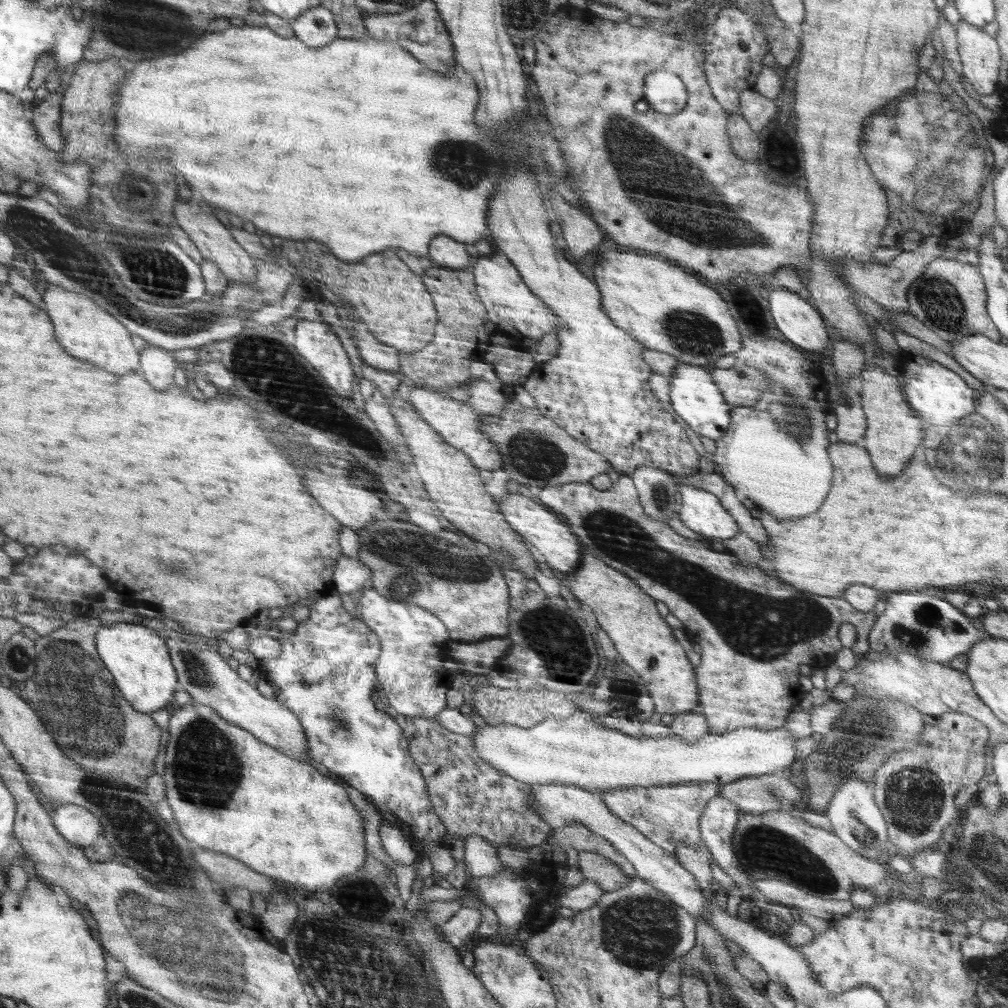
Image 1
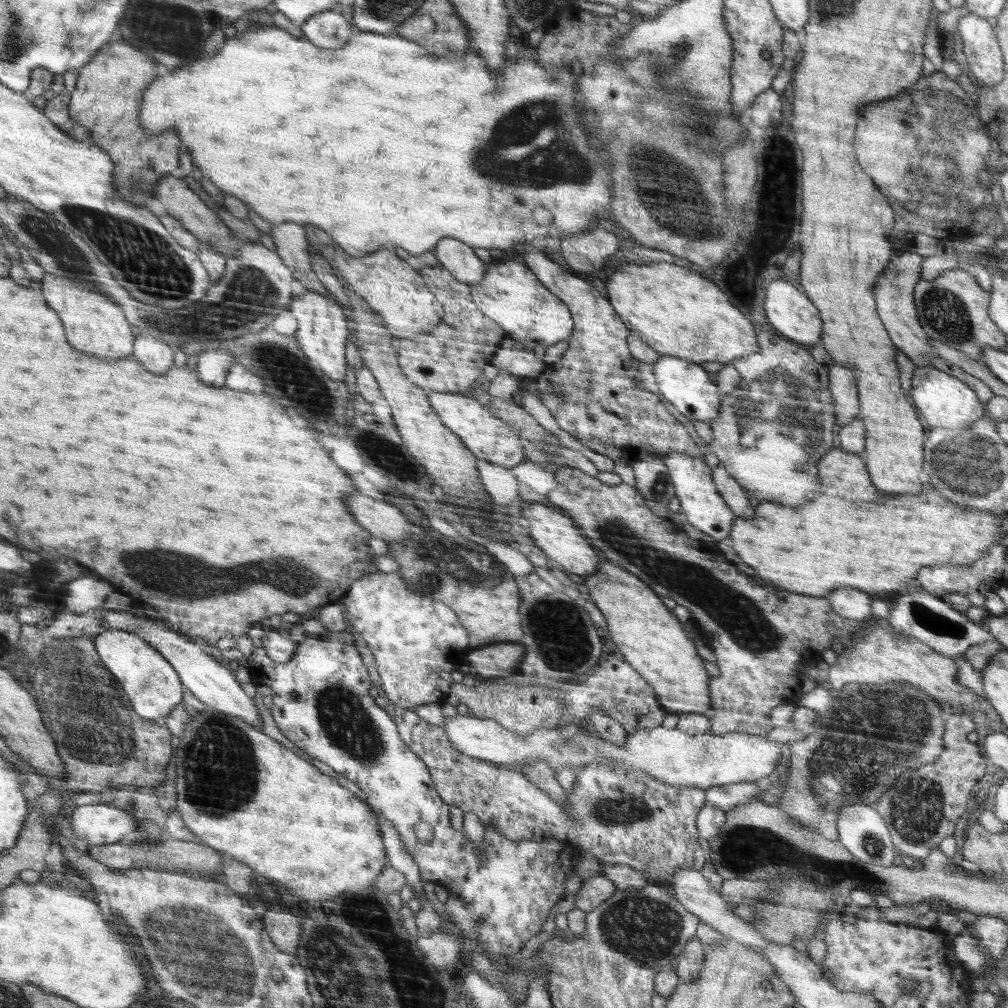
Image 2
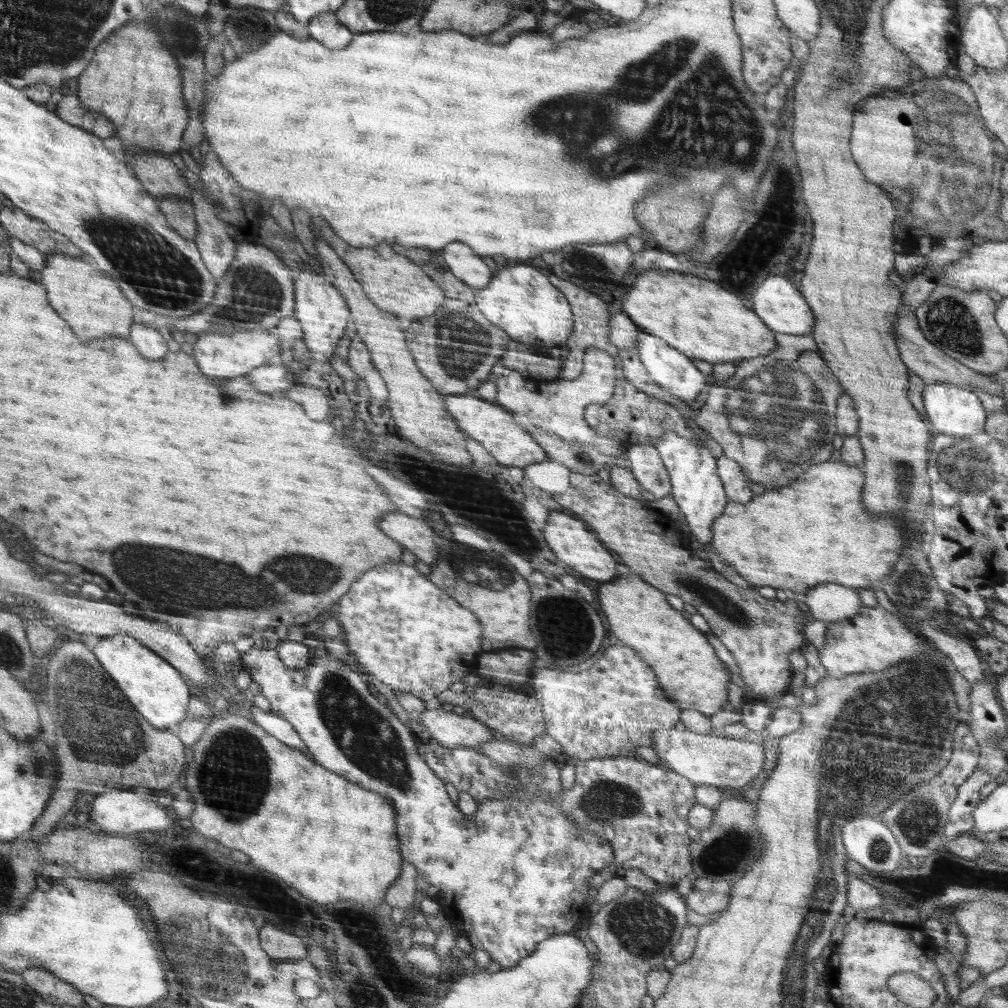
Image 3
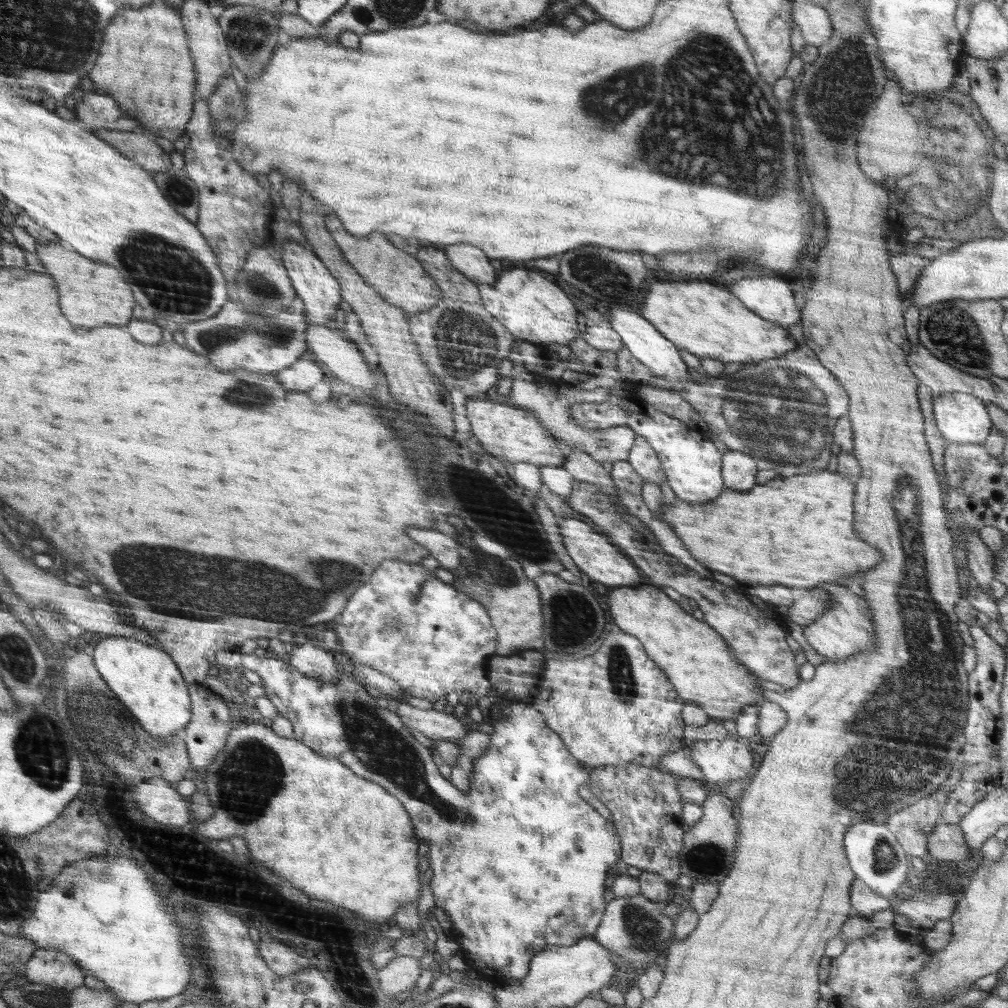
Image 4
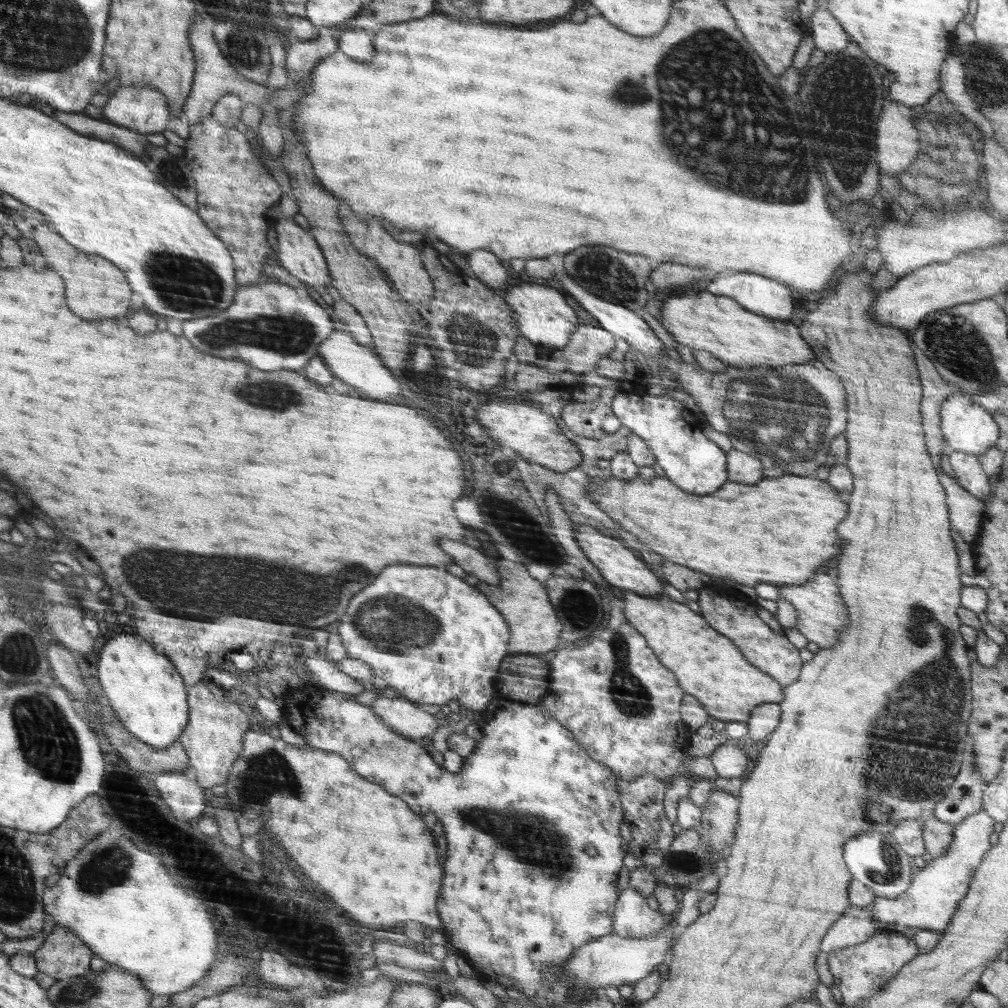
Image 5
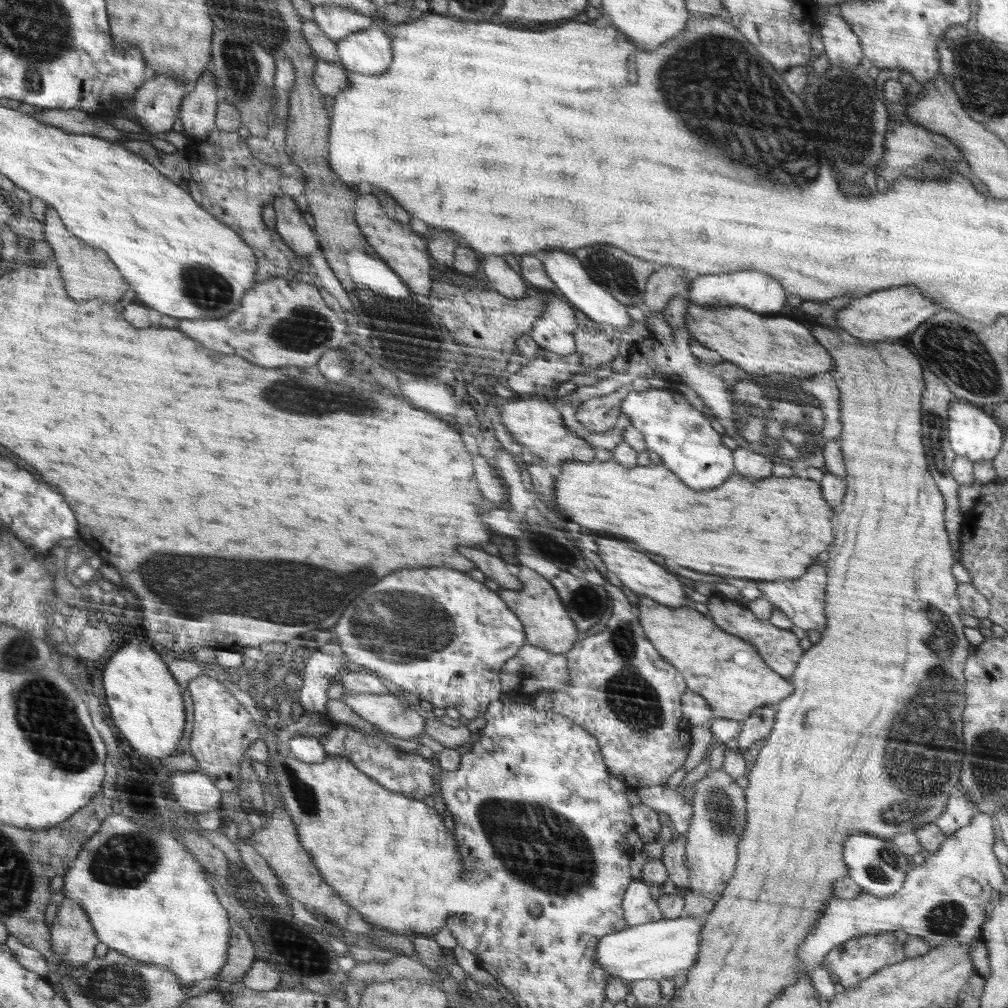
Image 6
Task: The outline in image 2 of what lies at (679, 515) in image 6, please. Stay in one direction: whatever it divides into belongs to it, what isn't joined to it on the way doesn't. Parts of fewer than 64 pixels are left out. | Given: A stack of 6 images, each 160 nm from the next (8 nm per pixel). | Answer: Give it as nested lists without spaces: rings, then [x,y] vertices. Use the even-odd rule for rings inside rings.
[[[832,447],[818,462],[820,496],[800,508],[784,508],[774,502],[764,502],[756,508],[752,520],[733,521],[734,530],[730,546],[734,552],[752,566],[766,582],[774,582],[784,590],[808,594],[811,597],[826,597],[840,586],[852,586],[878,597],[878,592],[890,592],[907,588],[906,580],[916,578],[922,566],[970,566],[1001,539],[1001,528],[995,514],[984,510],[968,509],[950,502],[928,488],[918,496],[890,496],[878,494],[872,486],[866,466],[858,454],[850,454],[839,447]]]

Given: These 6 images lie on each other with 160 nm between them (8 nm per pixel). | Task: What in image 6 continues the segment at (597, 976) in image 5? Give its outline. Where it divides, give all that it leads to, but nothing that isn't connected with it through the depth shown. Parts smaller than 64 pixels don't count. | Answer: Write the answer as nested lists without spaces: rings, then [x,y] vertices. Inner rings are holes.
[[[706,917],[662,918],[659,922],[632,926],[606,936],[599,944],[597,965],[624,982],[670,979],[678,970],[689,969],[701,954],[702,928]]]

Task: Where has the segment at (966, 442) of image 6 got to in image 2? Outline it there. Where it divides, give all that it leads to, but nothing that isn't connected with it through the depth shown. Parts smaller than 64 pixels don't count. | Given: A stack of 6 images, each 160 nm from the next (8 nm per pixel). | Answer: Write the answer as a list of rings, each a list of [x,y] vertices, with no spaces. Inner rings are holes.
[[[917,366],[911,384],[910,401],[918,408],[918,414],[922,416],[928,429],[965,429],[974,421],[987,417],[985,405],[976,397],[974,390],[948,373],[928,366]]]

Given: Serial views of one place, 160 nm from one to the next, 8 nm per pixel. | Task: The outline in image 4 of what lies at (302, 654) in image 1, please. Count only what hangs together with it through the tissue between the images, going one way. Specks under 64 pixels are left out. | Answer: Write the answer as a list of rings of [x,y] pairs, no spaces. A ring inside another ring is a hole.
[[[270,652],[262,658],[255,653],[241,653],[241,663],[244,668],[255,672],[261,678],[266,698],[272,701],[277,714],[292,722],[294,740],[305,743],[306,746],[310,747],[310,750],[317,751],[318,754],[340,759],[350,770],[354,771],[354,774],[370,779],[370,782],[378,783],[380,786],[385,787],[390,794],[401,800],[405,810],[409,812],[413,820],[417,838],[422,839],[422,843],[428,845],[428,864],[430,864],[430,880],[428,883],[435,897],[435,906],[450,918],[454,930],[452,937],[459,944],[461,953],[468,965],[479,970],[484,968],[489,974],[498,973],[504,977],[521,981],[521,978],[528,976],[529,966],[533,958],[542,950],[550,946],[572,946],[581,941],[582,938],[592,937],[596,934],[608,906],[608,903],[604,902],[604,890],[606,890],[604,884],[606,884],[606,872],[608,872],[606,868],[608,866],[612,868],[620,860],[621,836],[614,832],[612,824],[608,824],[594,808],[590,808],[578,796],[578,786],[589,785],[589,782],[592,781],[589,766],[574,756],[565,746],[564,739],[557,731],[550,730],[541,711],[538,711],[531,703],[523,704],[517,701],[502,703],[501,718],[492,721],[494,732],[491,734],[490,746],[482,756],[473,761],[471,789],[468,792],[462,792],[440,774],[436,763],[433,761],[432,750],[416,742],[410,736],[412,730],[408,730],[408,726],[401,721],[396,713],[392,714],[383,707],[378,708],[376,699],[372,698],[370,694],[366,694],[364,690],[360,690],[356,680],[352,682],[345,669],[340,672],[339,679],[333,683],[306,676],[288,662],[286,658]]]

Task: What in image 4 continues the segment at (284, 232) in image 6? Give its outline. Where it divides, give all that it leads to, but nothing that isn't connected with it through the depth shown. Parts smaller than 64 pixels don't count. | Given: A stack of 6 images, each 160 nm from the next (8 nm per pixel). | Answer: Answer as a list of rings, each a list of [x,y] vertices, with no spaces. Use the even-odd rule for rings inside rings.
[[[287,240],[280,247],[290,283],[296,291],[297,301],[306,310],[310,325],[319,326],[330,323],[339,308],[340,300],[343,300],[340,298],[341,286],[338,286],[339,282],[330,276],[331,272],[326,270],[325,263],[309,247],[304,247],[295,240]]]

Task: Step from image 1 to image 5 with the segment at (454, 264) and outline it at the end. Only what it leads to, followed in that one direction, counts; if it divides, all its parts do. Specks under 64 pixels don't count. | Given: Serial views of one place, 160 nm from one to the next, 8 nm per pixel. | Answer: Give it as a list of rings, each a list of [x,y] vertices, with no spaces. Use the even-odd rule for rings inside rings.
[[[473,250],[466,253],[468,270],[476,278],[482,279],[488,286],[493,286],[497,291],[506,289],[514,276],[502,265],[501,259],[489,250]]]

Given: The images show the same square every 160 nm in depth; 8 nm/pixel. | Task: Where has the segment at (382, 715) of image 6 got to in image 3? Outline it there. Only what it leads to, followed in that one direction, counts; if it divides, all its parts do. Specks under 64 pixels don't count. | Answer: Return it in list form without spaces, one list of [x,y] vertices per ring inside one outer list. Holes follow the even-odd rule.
[[[427,710],[415,715],[430,731],[432,738],[442,746],[480,746],[493,739],[489,726],[469,714],[458,715],[454,711]]]

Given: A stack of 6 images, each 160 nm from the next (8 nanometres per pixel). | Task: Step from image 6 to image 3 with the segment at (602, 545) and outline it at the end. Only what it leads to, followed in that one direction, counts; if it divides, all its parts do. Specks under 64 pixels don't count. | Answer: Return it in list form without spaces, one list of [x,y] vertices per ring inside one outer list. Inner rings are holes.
[[[549,511],[546,524],[543,526],[543,533],[548,546],[556,555],[557,560],[564,566],[568,565],[574,568],[582,576],[588,576],[590,580],[594,578],[594,580],[608,582],[618,578],[614,556],[608,552],[608,548],[604,548],[596,540],[596,534],[588,532],[588,528],[584,526],[584,521],[574,520],[560,511]]]

